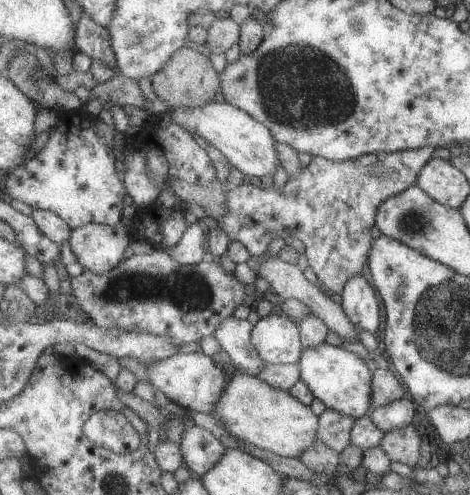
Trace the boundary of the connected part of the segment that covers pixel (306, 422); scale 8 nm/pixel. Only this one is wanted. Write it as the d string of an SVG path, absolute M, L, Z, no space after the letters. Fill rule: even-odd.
M237 373L231 377L221 400L216 404L215 413L220 416L220 422L233 437L253 443L265 450L273 451L282 457L299 459L303 453L314 447L318 440L320 416L317 416L311 406L307 406L289 391L277 389L262 381L258 376L249 373Z

